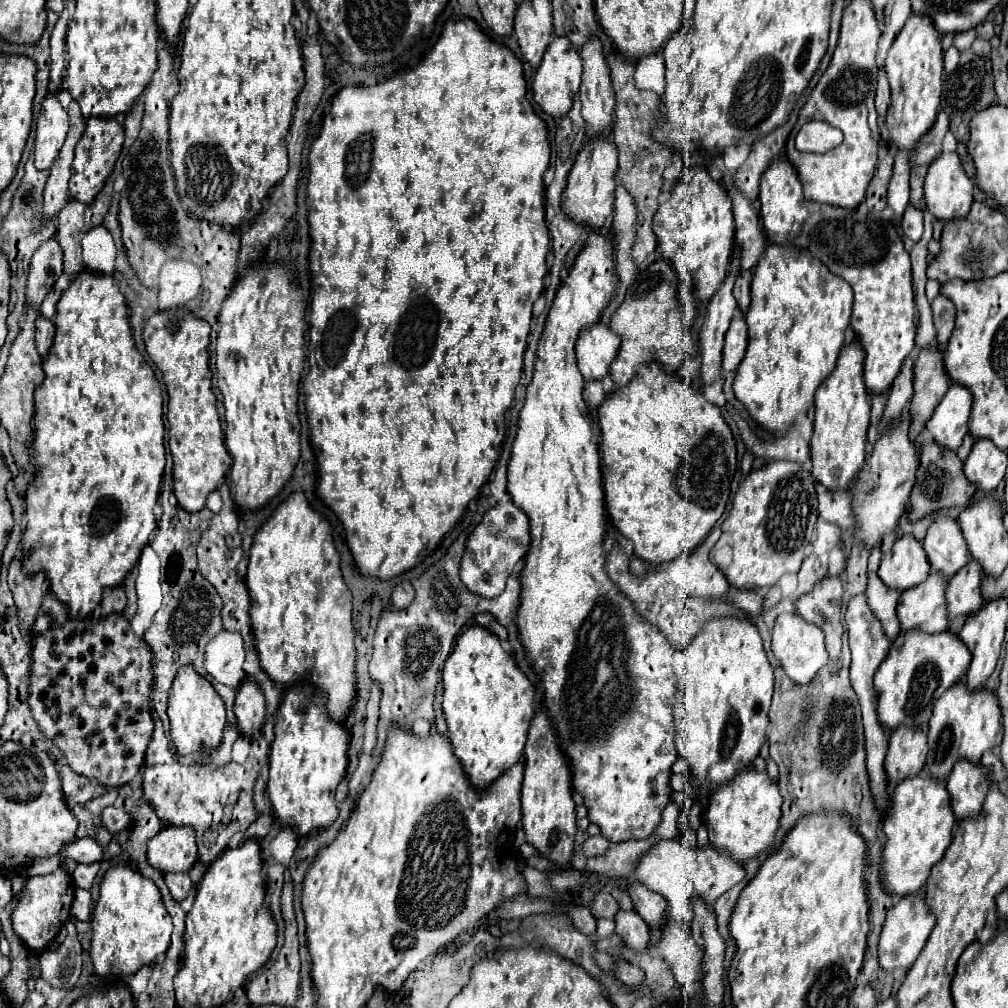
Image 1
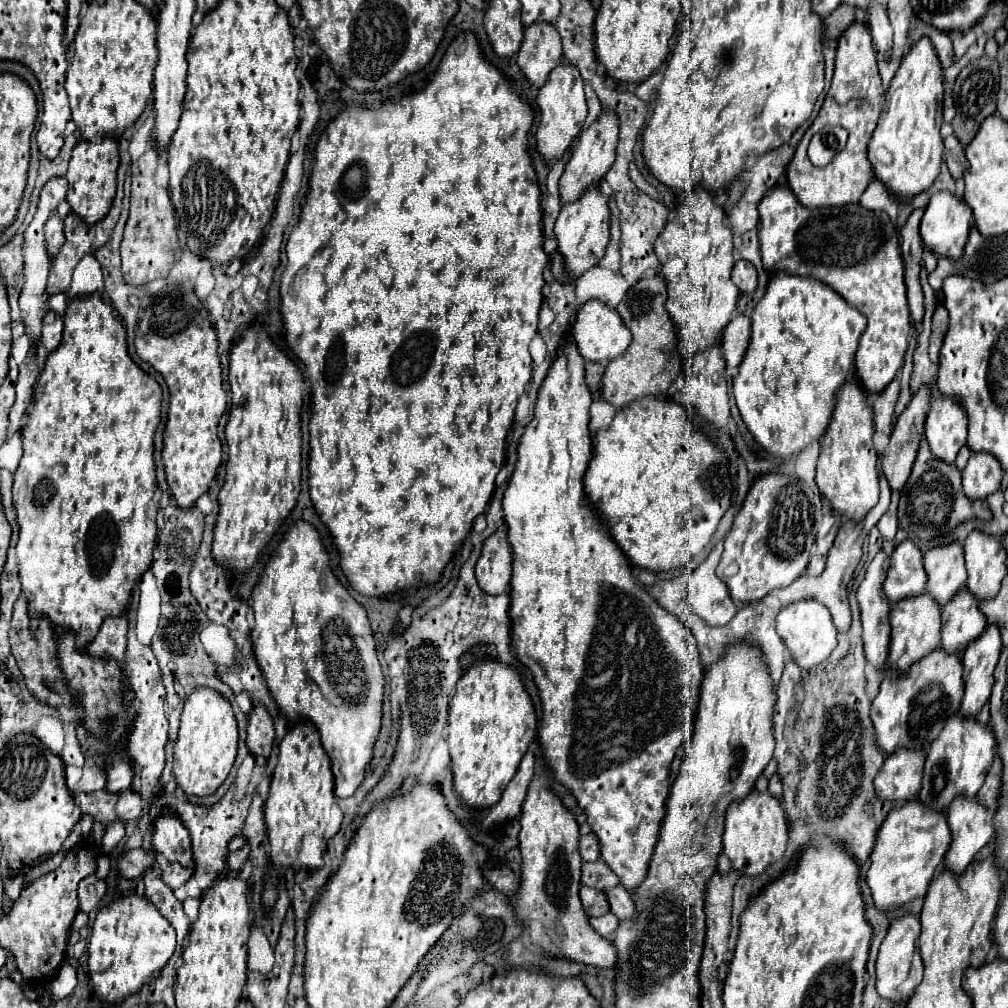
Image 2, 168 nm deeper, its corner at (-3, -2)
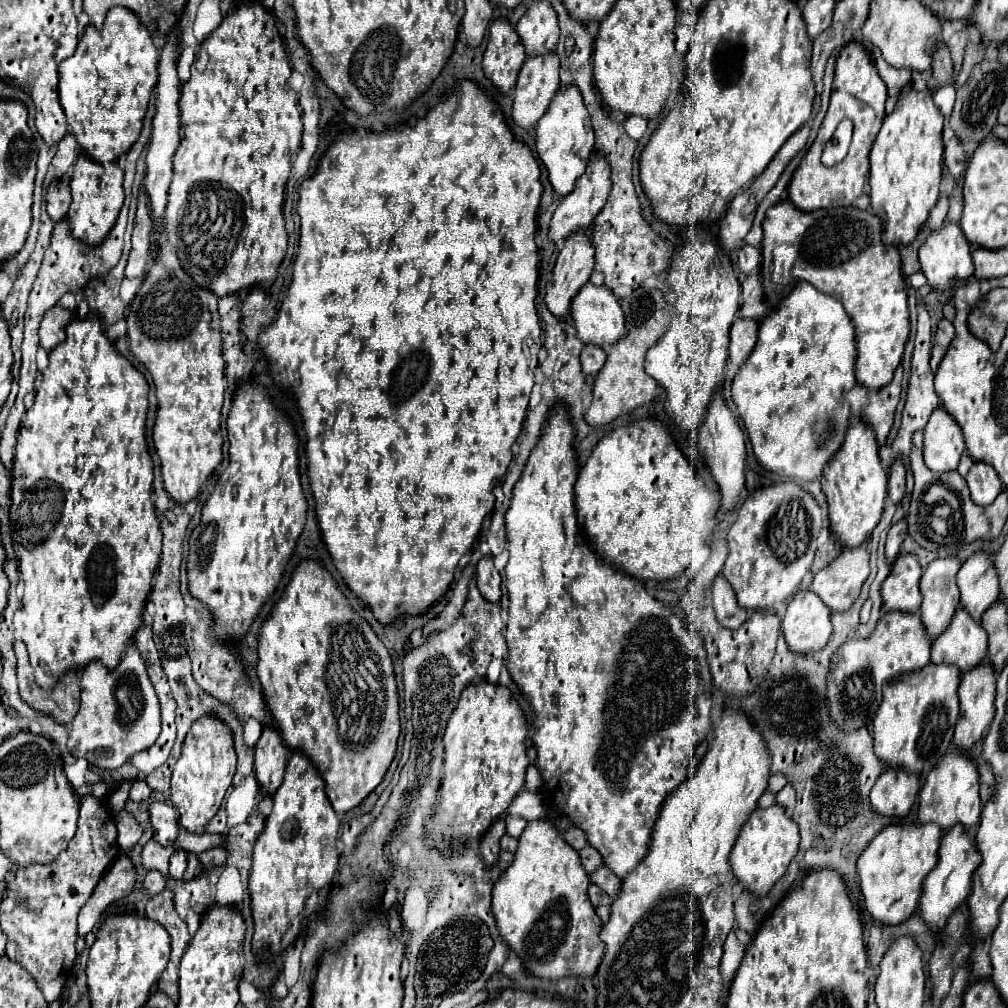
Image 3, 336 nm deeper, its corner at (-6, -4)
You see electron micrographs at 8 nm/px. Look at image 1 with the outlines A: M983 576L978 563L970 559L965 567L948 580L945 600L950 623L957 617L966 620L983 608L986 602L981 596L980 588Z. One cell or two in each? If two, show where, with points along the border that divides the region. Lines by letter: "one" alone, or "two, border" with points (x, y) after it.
A: one

